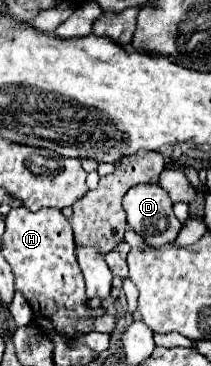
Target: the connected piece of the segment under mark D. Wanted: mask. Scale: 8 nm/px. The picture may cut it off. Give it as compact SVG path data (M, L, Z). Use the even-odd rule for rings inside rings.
M134 185L124 195L122 205L128 215L128 225L142 235L146 245L162 247L178 237L182 223L176 219L172 201L160 185Z

